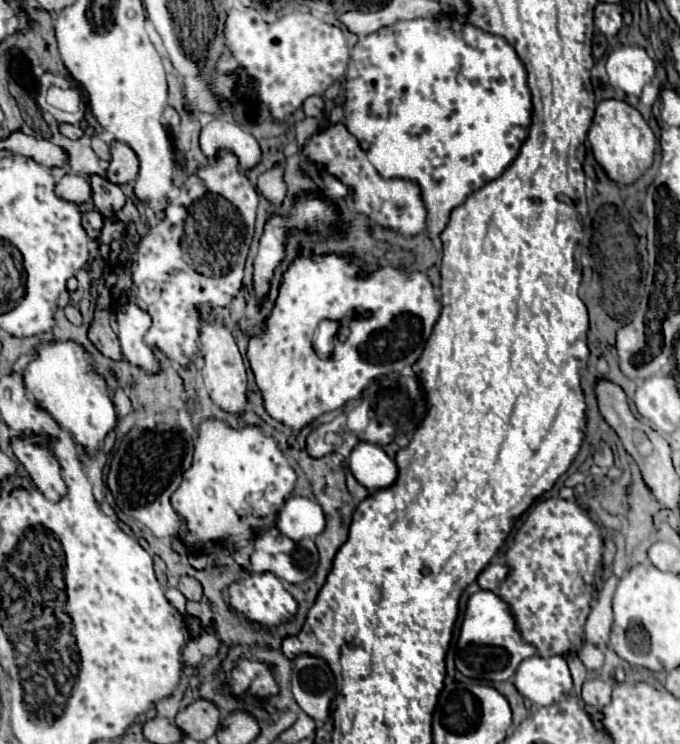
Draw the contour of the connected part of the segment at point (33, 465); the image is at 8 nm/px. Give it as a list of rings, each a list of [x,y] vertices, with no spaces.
[[[20,433],[10,439],[16,461],[28,473],[30,481],[48,501],[60,501],[66,493],[62,469],[52,453],[52,437],[36,433]]]

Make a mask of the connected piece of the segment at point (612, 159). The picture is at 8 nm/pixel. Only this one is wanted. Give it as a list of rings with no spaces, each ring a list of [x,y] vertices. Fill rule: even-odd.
[[[606,99],[596,107],[596,115],[592,119],[592,127],[588,131],[588,141],[598,165],[604,173],[618,185],[636,183],[652,165],[656,151],[656,135],[650,125],[644,121],[640,111],[630,107],[624,101]]]

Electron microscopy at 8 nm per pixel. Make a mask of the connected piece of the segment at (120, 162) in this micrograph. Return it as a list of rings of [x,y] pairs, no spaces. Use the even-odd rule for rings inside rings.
[[[120,141],[110,143],[110,153],[112,153],[112,161],[110,161],[106,179],[116,185],[124,185],[124,183],[134,181],[138,175],[136,153],[126,143],[120,143]]]

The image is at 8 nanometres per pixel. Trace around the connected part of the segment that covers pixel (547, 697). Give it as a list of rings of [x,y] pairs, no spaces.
[[[530,657],[514,673],[514,687],[534,705],[558,703],[572,689],[570,669],[564,657]]]

